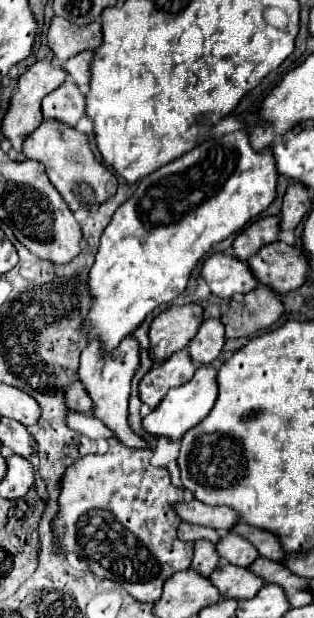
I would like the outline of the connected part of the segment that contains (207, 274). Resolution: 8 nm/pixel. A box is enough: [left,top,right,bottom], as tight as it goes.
[201,252,259,298]

